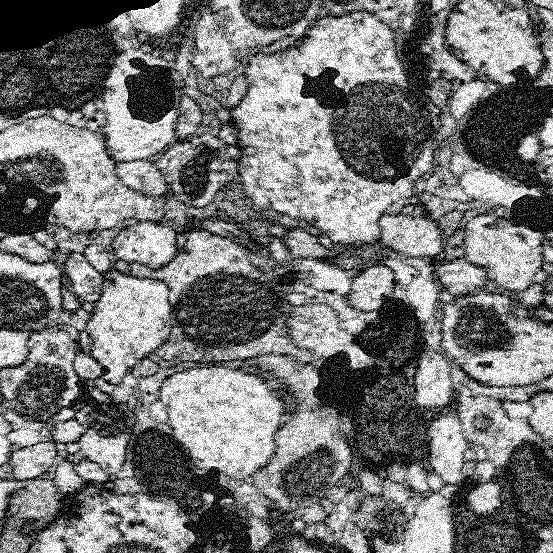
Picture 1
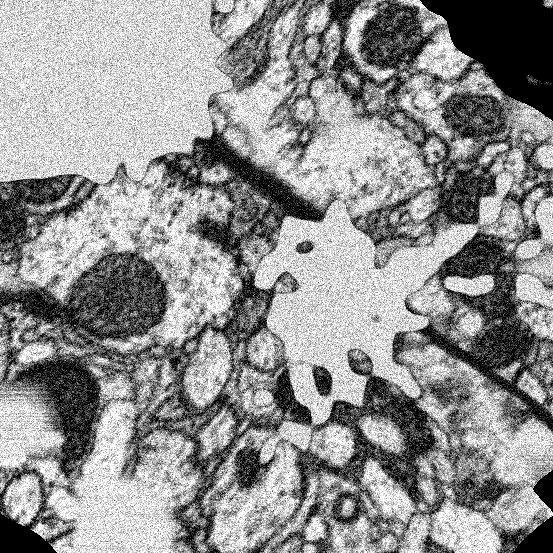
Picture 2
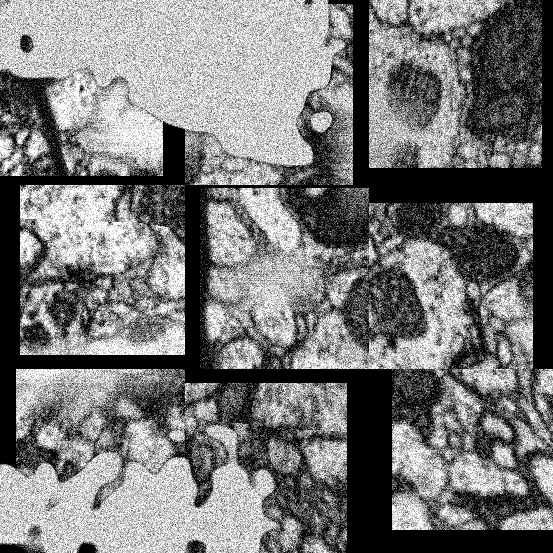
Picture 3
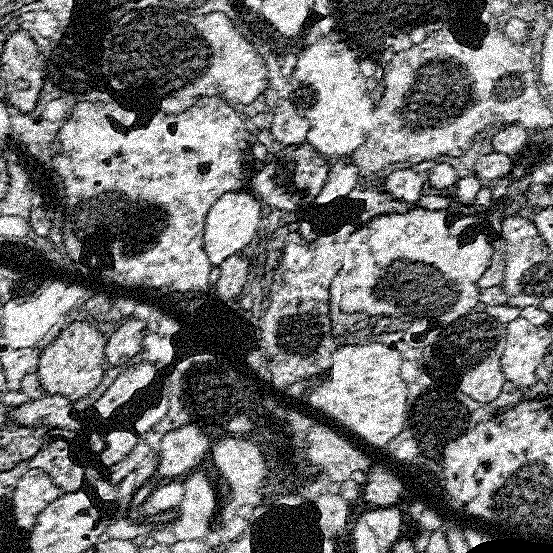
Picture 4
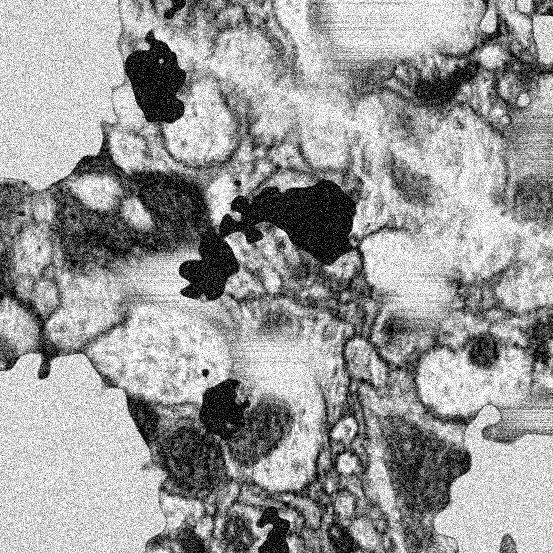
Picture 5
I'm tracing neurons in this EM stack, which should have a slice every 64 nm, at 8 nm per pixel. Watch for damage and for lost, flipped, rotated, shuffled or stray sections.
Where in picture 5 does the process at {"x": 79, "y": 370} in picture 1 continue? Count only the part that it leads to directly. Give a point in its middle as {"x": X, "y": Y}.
{"x": 229, "y": 494}

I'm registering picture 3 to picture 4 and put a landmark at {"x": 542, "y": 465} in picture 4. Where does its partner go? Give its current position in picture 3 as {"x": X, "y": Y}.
{"x": 423, "y": 333}

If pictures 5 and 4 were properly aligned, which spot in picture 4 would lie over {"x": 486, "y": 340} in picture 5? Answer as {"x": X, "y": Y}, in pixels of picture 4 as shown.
{"x": 295, "y": 98}

